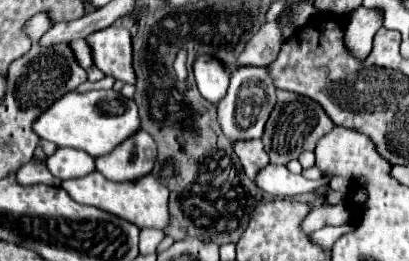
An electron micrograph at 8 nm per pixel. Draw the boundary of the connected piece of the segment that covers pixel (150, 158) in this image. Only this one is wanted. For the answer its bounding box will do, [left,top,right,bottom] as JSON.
[96,130,156,182]

